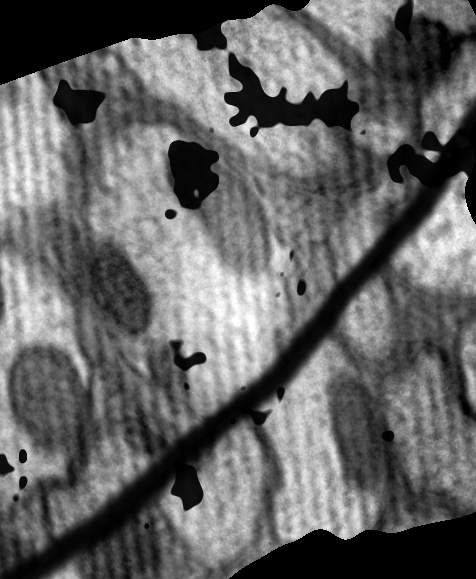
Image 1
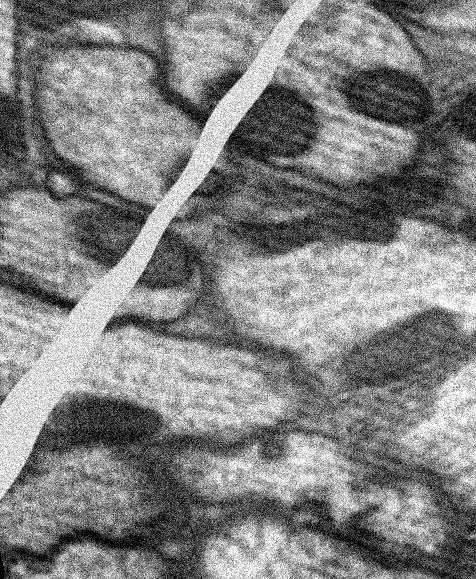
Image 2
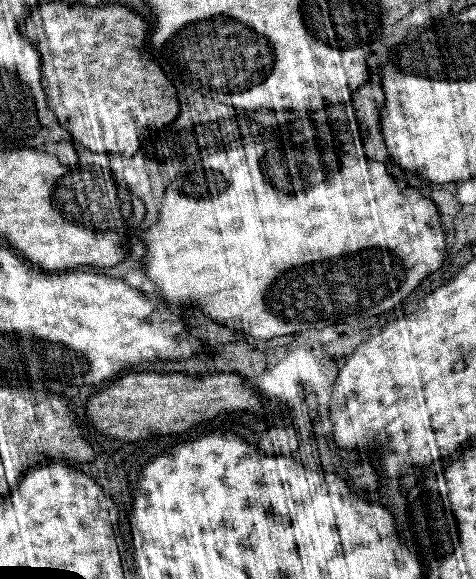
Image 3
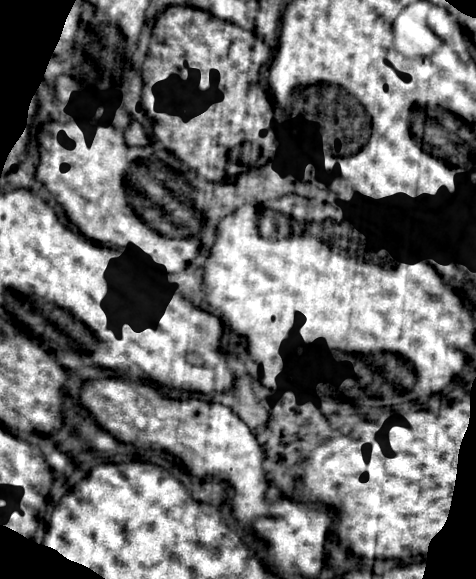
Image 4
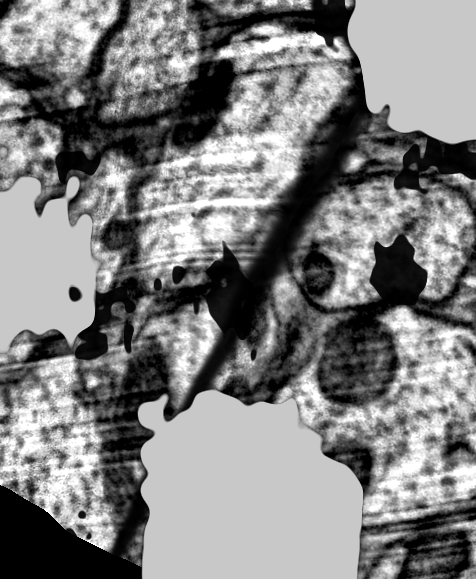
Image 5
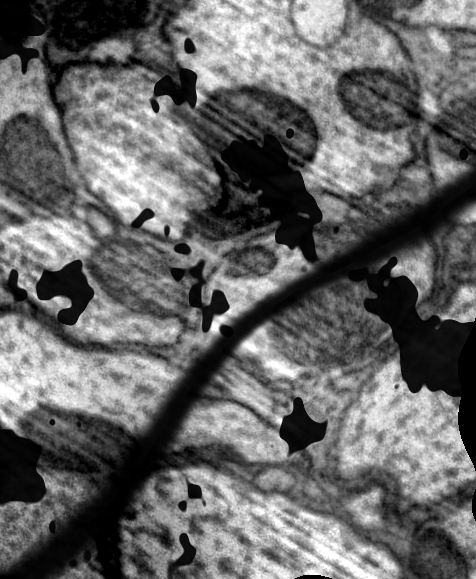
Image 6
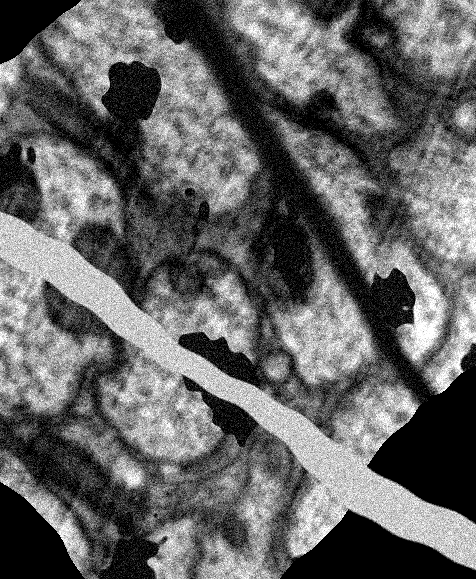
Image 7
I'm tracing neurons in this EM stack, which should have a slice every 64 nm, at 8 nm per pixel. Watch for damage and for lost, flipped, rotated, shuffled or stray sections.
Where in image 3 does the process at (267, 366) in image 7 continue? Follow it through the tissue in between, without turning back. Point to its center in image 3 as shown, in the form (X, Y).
(66, 153)

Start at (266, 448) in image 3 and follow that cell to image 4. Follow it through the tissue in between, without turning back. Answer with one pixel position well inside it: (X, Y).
(213, 493)

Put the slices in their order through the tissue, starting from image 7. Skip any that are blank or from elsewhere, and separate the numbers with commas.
7, 5, 2, 4, 1, 6, 3

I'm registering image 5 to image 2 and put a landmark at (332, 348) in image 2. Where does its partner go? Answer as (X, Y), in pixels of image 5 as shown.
(186, 329)

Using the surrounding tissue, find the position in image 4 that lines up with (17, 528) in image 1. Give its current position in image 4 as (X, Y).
(263, 1)

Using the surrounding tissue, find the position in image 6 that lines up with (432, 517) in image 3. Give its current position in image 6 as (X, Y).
(434, 562)

